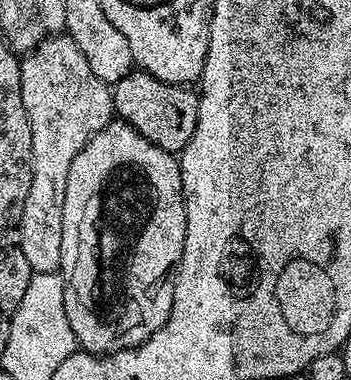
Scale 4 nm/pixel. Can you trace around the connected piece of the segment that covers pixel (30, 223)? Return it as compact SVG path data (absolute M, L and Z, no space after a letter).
M65 33L52 35L25 52L20 66L22 100L32 125L32 185L22 210L20 245L31 272L52 273L60 268L64 193L72 157L115 118L114 97Z

